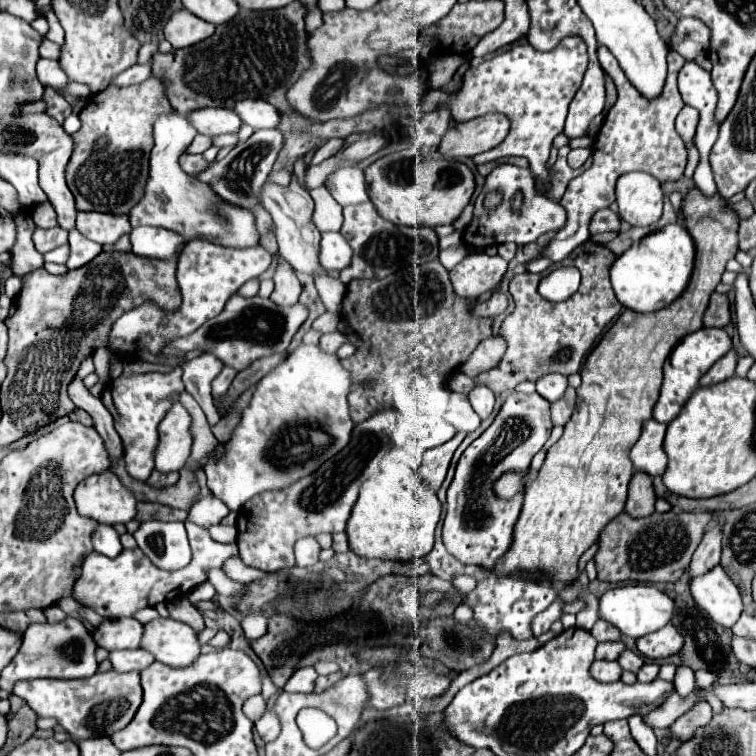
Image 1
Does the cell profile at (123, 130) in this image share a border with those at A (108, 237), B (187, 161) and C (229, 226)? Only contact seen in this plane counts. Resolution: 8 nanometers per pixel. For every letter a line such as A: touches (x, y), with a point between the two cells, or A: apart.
A: touches (104, 212)
B: apart
C: touches (149, 159)

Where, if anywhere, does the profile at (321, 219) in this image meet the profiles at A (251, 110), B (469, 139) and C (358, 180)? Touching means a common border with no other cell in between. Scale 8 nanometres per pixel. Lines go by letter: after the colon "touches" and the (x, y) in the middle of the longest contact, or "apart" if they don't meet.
A: apart
B: apart
C: touches (333, 197)

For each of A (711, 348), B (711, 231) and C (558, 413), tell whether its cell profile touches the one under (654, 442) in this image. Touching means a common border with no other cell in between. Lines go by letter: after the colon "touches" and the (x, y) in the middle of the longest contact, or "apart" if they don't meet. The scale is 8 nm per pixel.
A: touches (659, 421)
B: touches (635, 442)
C: apart

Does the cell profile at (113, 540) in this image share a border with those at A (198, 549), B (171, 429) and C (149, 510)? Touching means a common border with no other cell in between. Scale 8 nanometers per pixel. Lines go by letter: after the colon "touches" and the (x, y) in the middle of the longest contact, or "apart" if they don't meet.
A: touches (107, 555)
B: apart
C: apart

